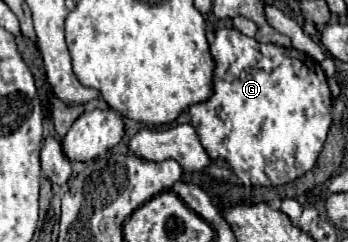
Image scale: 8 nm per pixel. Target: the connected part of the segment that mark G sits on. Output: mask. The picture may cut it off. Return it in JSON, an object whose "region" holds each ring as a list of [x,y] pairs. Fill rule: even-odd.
{"region":[[[220,28],[210,52],[216,60],[214,96],[188,108],[206,152],[224,160],[240,184],[278,186],[308,172],[332,124],[332,94],[320,64],[300,50],[262,44],[236,28]]]}

